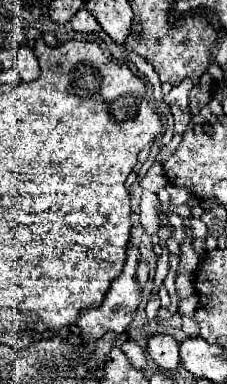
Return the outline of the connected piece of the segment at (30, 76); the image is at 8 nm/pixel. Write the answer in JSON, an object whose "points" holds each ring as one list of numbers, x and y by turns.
{"points":[[20,48,18,58,16,58,16,68,20,72,20,78,24,82,32,82,40,76,40,68,38,68,38,60,34,56,32,48]]}

